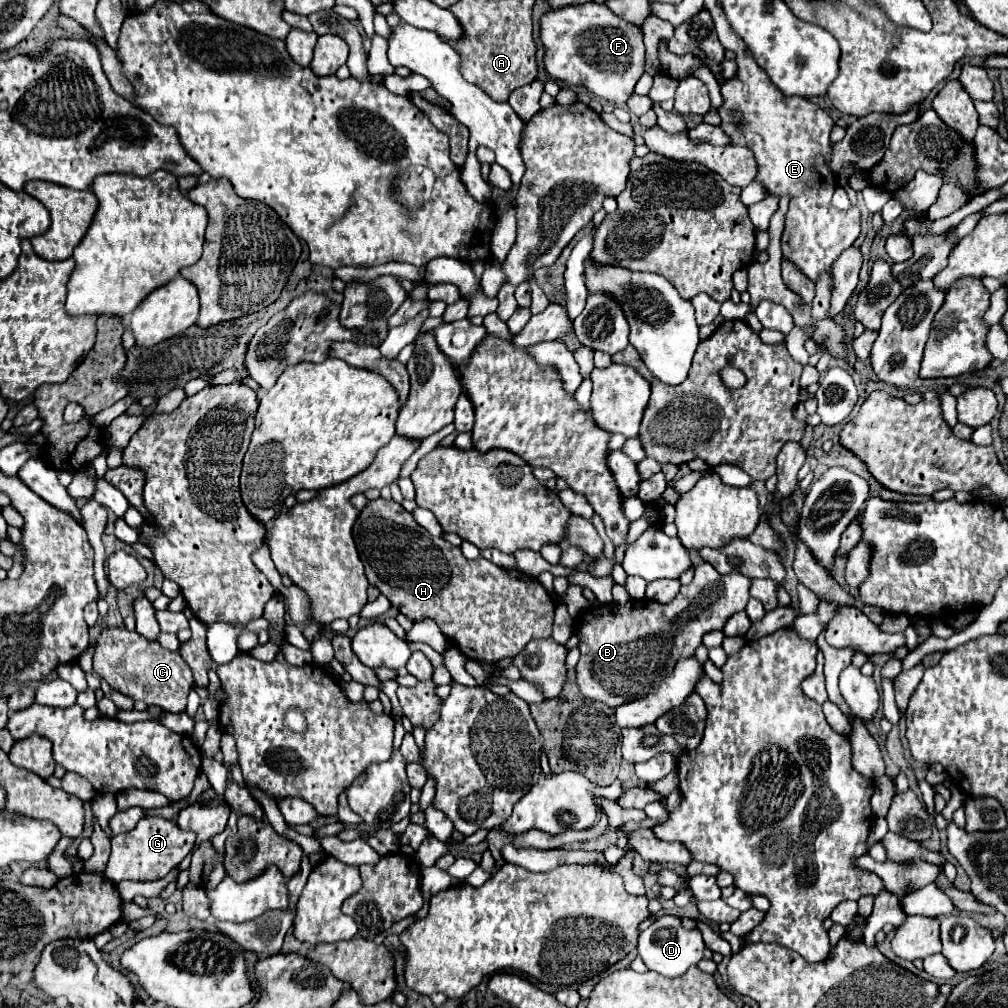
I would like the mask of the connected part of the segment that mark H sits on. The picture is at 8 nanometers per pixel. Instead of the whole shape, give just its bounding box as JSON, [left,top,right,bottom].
[353,498,555,664]

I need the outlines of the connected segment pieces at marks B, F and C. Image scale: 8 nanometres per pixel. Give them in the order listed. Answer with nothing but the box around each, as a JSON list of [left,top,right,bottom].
[[577,562,749,708],[541,2,645,104],[93,628,193,712]]

